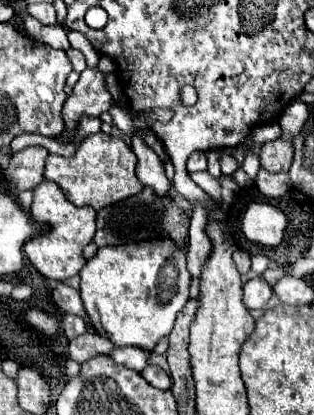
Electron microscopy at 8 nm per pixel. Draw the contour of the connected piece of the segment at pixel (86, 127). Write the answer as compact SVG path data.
M83 117L77 133L74 136L61 136L60 140L65 143L75 141L80 143L89 134L94 134L101 131L102 122L99 118Z

